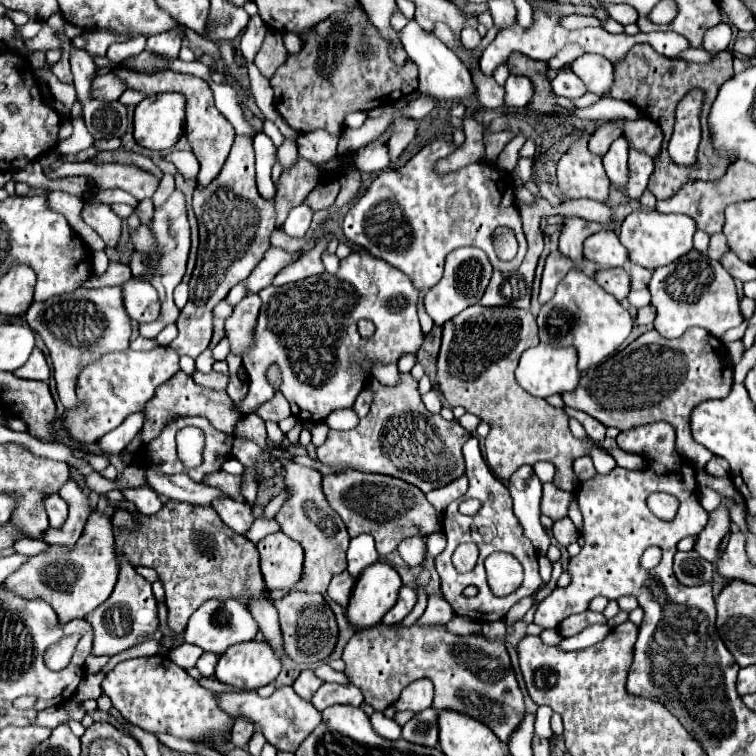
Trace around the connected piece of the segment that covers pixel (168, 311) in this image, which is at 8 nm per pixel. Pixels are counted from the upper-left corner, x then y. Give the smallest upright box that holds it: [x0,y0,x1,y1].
[131,190,189,338]

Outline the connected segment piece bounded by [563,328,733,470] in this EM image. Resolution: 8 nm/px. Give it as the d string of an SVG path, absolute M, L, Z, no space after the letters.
M689 328L675 340L667 340L651 330L597 368L583 372L577 388L563 394L563 402L619 430L651 424L655 420L669 422L677 430L677 452L703 470L713 454L693 440L689 414L703 400L725 398L729 394L729 382L733 384L733 366L727 348L715 338L713 354L713 336L707 330Z

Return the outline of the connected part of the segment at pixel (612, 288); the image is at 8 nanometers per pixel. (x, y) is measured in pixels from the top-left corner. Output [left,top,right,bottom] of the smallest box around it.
[595,268,631,300]

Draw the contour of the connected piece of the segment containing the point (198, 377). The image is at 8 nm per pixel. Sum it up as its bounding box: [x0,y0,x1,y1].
[193,370,229,390]

